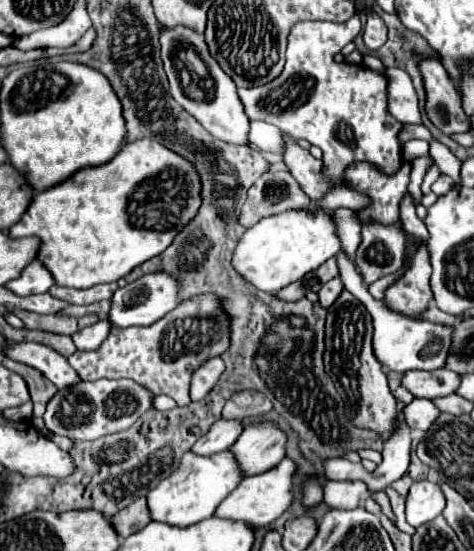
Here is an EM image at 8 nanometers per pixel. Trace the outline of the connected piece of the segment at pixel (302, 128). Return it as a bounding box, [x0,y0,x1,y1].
[238,16,400,178]

